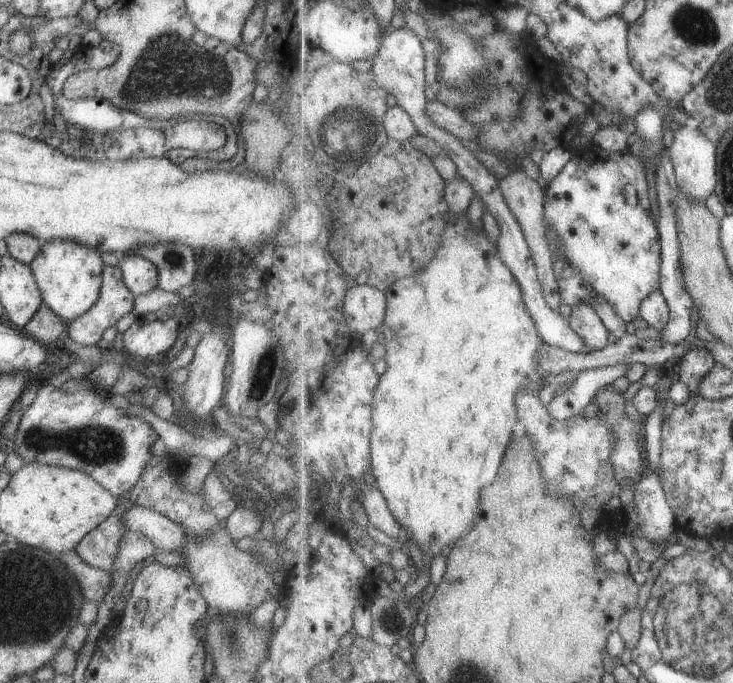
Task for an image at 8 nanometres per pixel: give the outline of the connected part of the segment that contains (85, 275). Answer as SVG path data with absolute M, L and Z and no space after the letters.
M53 239L40 245L28 265L41 293L42 304L63 320L81 316L99 296L102 264L97 249L69 239Z

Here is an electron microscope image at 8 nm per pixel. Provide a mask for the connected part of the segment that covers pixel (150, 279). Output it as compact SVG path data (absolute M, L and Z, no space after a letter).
M127 254L119 266L123 282L134 296L147 294L158 286L156 266L150 260Z

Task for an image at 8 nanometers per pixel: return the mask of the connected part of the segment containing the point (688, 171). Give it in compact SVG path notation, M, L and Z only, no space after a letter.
M693 123L685 126L673 126L667 140L670 144L670 153L674 162L678 186L691 199L705 201L716 192L717 184L717 144L709 140Z

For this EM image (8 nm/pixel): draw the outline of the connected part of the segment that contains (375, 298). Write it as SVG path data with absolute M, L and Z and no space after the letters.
M355 285L346 294L344 321L356 333L376 330L384 324L388 309L386 291L371 285Z

